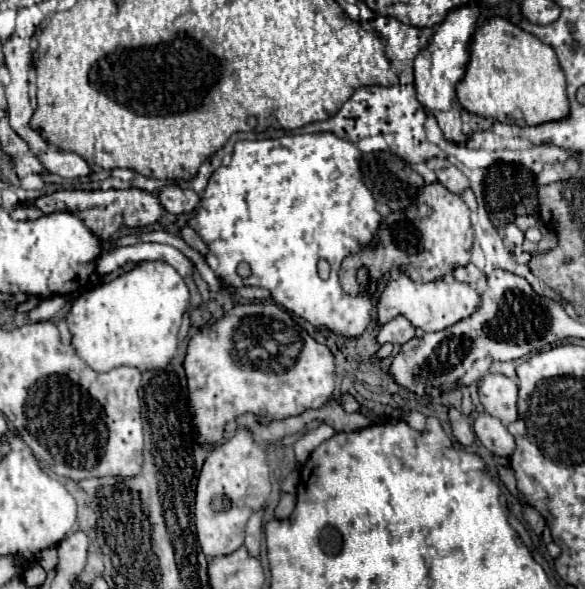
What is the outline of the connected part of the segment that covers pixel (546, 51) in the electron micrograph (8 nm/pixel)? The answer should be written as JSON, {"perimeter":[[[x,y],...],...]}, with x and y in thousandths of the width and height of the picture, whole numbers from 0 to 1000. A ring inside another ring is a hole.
{"perimeter":[[[841,29],[810,53],[803,100],[779,161],[797,188],[868,212],[920,212],[971,195],[968,134],[947,83],[858,29]]]}

